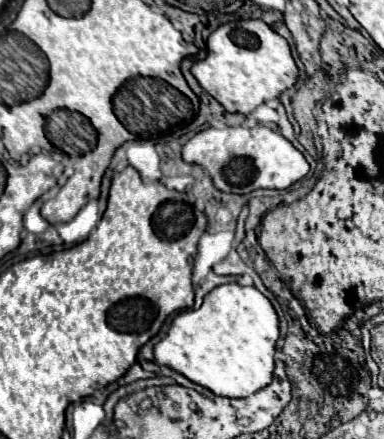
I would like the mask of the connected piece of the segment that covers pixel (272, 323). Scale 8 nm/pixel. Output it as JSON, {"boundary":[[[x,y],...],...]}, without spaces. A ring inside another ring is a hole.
{"boundary":[[[223,284],[211,290],[199,310],[185,310],[175,316],[171,328],[163,340],[153,348],[155,362],[181,372],[191,382],[209,388],[217,396],[245,398],[265,388],[273,378],[275,366],[275,342],[279,338],[279,320],[271,302],[255,286]]]}

